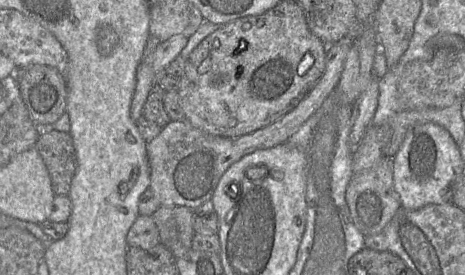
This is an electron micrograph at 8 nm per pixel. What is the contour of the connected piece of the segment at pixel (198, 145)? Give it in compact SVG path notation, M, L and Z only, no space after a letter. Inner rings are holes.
M344 38L333 44L327 50L325 72L310 93L280 119L261 129L239 137L223 137L198 129L186 120L171 120L162 127L159 135L147 142L149 188L154 191L161 205L185 206L195 210L206 201L211 201L220 178L233 163L257 150L286 143L335 90L354 40Z

